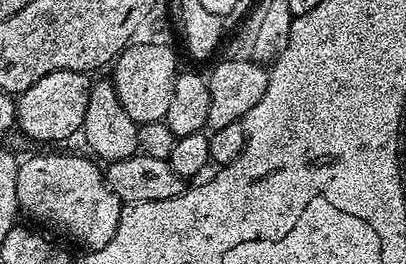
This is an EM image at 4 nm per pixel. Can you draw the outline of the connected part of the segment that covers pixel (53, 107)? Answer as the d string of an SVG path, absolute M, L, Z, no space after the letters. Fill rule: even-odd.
M55 71L46 73L42 81L34 81L30 89L20 92L16 99L16 127L36 143L60 145L63 139L79 132L84 126L86 105L90 105L93 80L83 71Z

